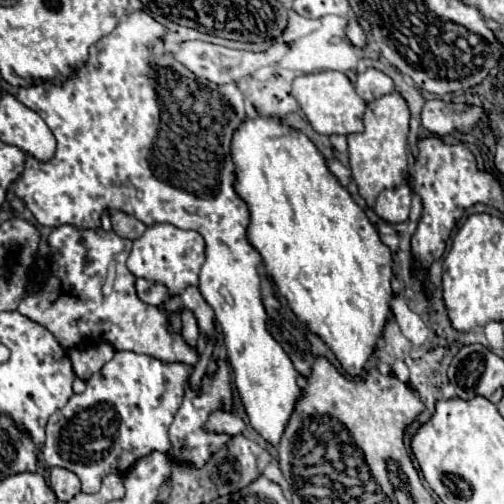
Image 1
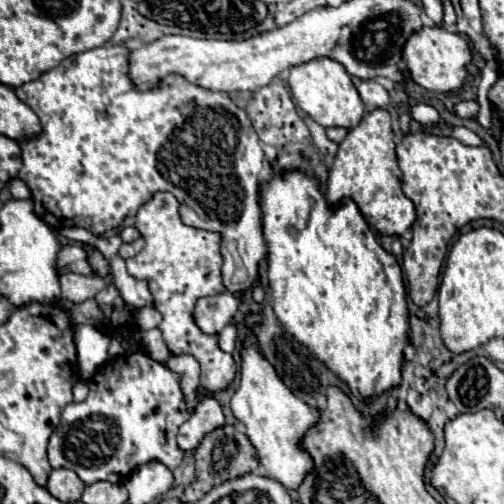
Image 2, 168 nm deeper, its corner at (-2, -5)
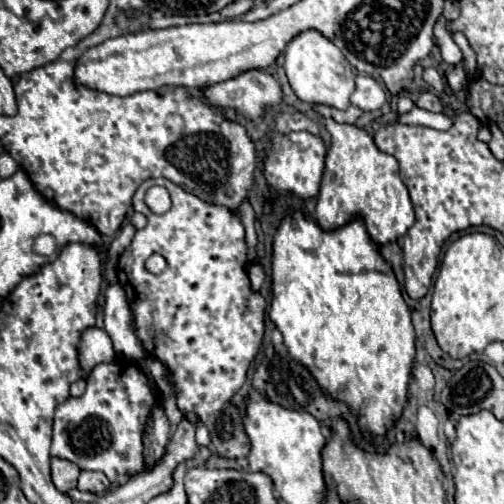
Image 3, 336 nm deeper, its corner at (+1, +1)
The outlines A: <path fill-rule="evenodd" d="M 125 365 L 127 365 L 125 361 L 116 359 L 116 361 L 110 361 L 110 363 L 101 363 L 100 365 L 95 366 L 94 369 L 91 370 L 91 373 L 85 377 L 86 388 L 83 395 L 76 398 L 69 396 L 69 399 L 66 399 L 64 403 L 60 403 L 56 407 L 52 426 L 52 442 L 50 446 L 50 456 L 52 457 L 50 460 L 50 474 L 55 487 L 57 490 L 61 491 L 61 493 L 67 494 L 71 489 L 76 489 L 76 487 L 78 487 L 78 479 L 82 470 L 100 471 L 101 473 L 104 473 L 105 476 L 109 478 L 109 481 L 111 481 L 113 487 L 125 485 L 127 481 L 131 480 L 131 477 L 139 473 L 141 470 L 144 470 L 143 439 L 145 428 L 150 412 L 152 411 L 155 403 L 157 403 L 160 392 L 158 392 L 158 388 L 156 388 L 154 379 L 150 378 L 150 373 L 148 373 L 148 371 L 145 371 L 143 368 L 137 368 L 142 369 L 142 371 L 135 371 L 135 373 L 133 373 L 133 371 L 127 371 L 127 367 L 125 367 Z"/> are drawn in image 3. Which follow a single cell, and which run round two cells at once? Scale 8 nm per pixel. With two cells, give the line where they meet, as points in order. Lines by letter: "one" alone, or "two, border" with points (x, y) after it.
A: two, border (52, 457), (57, 456), (70, 460), (82, 469)

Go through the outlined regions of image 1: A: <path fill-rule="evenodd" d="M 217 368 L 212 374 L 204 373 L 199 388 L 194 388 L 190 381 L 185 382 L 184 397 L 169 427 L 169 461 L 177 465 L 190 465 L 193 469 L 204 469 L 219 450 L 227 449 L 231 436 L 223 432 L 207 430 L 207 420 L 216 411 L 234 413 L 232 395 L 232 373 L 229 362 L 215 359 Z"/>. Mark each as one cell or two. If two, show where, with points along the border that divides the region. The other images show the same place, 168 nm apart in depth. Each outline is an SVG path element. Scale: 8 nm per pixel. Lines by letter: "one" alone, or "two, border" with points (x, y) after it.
A: one

